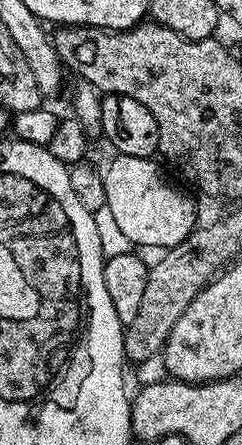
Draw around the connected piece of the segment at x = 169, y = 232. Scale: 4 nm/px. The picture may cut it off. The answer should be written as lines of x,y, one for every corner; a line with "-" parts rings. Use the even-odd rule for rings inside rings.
121,154
113,158
103,171
106,203
130,244
155,247
158,251
181,244
197,227
194,201
167,179
154,158

